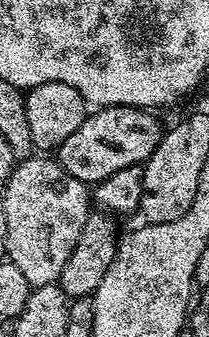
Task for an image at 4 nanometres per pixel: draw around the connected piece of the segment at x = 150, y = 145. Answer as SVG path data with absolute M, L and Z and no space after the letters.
M106 105L90 112L83 123L55 151L55 160L61 164L67 175L75 175L87 186L115 175L123 167L141 165L159 147L163 136L161 121L156 112L136 109L130 105Z

